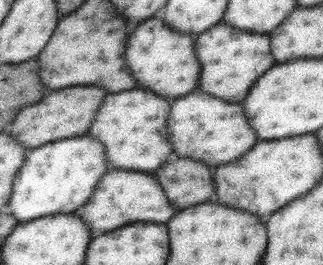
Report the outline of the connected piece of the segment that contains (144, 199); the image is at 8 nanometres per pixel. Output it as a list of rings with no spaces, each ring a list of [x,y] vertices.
[[[116,169],[108,170],[106,175],[102,176],[80,216],[90,225],[90,231],[95,235],[136,222],[167,224],[174,213],[176,213],[176,205],[168,201],[155,173]]]

